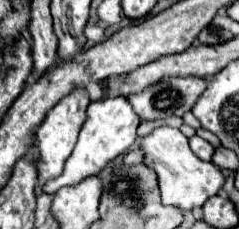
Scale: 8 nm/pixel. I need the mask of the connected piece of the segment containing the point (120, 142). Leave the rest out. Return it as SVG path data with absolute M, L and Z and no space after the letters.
M119 96L119 98L103 98L97 102L91 102L87 114L89 114L87 122L83 124L83 128L79 132L79 140L77 140L71 156L65 162L63 174L59 178L47 180L43 184L45 194L55 194L63 186L75 186L77 182L81 182L89 176L95 176L97 172L101 172L105 168L105 164L109 160L115 160L117 156L125 154L135 144L139 116L133 112L127 98Z

